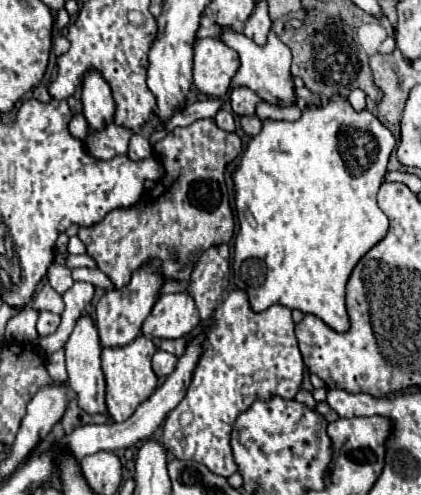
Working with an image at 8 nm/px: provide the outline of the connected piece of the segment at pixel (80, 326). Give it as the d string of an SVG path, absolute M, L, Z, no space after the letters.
M88 315L80 317L68 343L66 343L66 367L68 367L68 387L76 393L78 397L78 407L90 415L96 413L106 413L106 401L104 401L104 373L100 367L100 339L98 331Z

